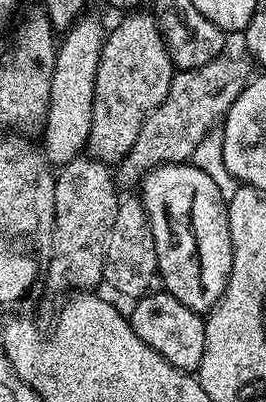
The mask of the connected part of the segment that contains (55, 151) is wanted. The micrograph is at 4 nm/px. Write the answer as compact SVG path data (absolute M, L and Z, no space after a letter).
M81 16L63 31L56 48L54 76L50 80L50 104L42 131L42 149L53 168L79 157L87 147L94 116L94 84L102 56L106 26L96 18Z

